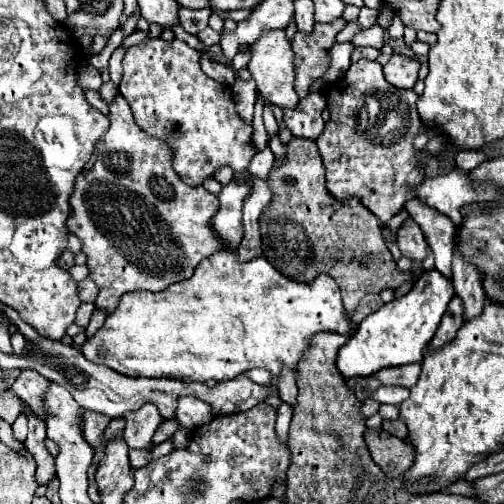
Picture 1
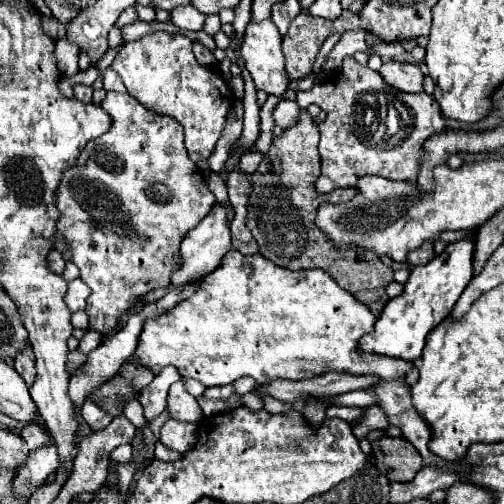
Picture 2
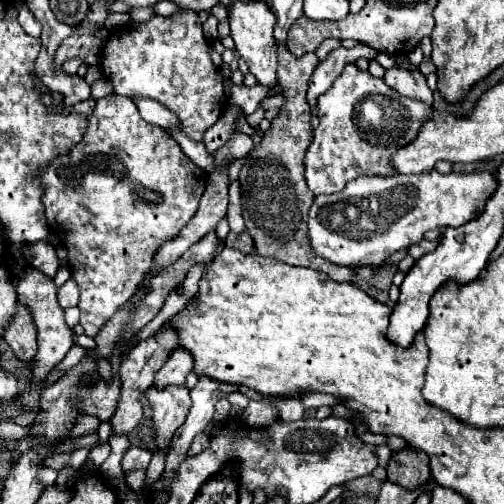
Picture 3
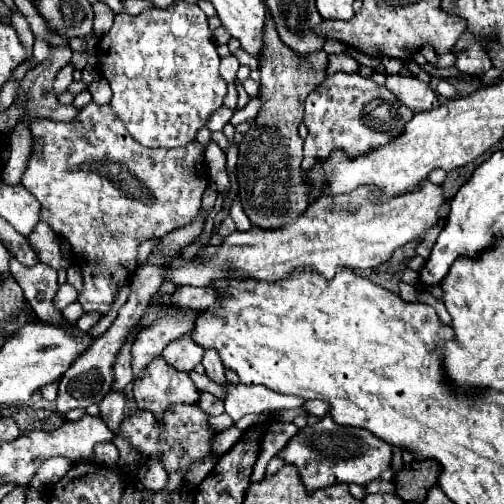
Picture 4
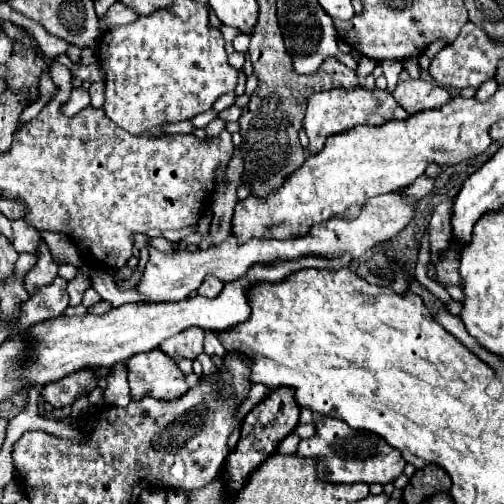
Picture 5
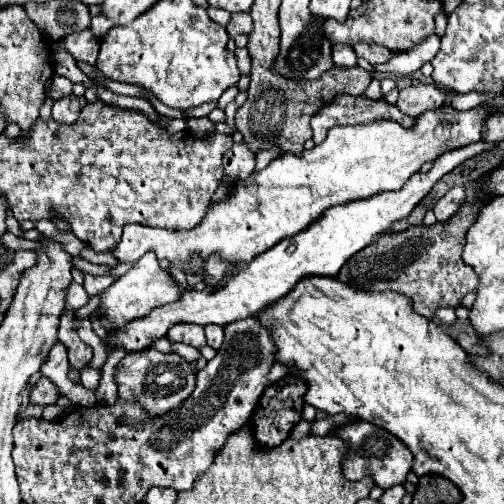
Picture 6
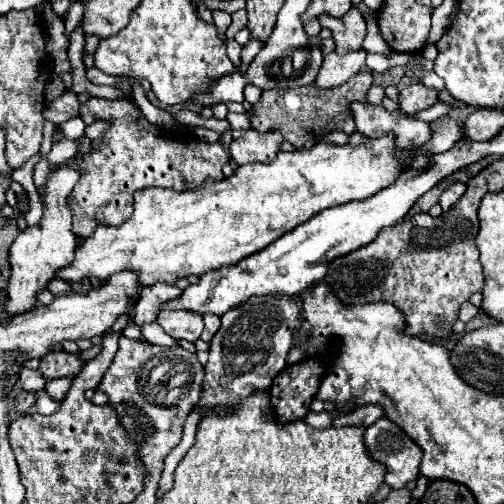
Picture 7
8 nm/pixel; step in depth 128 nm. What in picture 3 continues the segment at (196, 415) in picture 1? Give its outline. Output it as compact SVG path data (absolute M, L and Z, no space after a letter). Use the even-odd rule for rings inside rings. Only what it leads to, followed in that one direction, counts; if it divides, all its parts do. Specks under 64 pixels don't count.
M150 386L148 390L144 390L144 398L150 402L150 408L152 408L152 424L156 428L156 452L162 452L166 448L166 442L176 432L176 428L186 420L188 408L192 406L190 390L186 386L166 386L162 390L156 386Z

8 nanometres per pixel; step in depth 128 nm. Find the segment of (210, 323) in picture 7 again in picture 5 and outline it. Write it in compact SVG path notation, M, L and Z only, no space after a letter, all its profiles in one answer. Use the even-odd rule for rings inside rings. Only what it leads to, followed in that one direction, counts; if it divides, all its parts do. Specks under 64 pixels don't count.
M206 332L206 340L204 340L204 352L208 354L208 356L212 356L212 354L216 354L216 356L222 356L226 350L224 350L224 346L220 344L220 336L218 336L218 332Z

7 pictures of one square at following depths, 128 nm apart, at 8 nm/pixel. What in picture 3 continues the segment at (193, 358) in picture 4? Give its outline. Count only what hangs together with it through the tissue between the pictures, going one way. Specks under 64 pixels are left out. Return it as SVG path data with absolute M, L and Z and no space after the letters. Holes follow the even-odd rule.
M178 348L168 360L166 364L158 370L156 374L156 388L164 388L168 384L184 384L186 376L192 372L192 354L184 348Z

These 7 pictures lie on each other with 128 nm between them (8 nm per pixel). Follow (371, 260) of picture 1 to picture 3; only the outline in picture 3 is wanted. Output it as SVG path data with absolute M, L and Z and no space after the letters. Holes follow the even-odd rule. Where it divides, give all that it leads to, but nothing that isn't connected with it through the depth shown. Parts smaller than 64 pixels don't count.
M278 44L278 68L276 78L282 88L282 96L286 98L280 108L276 120L272 120L270 128L264 132L260 144L252 146L248 160L240 170L240 192L242 192L242 210L246 230L256 242L256 252L266 258L276 258L294 266L310 266L328 274L338 282L352 282L354 276L360 276L358 270L350 270L344 266L334 266L316 258L306 238L306 220L308 210L314 202L314 194L308 190L304 180L304 152L312 140L310 116L312 110L306 106L306 86L316 66L320 64L316 54L308 56L292 56L284 44Z

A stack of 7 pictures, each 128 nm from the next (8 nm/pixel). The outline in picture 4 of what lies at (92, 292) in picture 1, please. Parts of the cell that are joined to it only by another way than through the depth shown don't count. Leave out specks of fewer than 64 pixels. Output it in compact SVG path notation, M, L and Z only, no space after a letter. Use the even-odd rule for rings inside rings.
M62 284L52 302L54 302L56 310L64 310L68 304L72 304L76 300L78 300L78 292L74 292L74 288L70 284Z

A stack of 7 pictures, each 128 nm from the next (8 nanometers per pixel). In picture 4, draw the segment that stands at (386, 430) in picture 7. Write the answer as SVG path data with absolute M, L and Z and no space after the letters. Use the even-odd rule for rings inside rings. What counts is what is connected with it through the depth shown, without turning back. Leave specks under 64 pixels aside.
M326 414L316 424L302 428L280 452L280 456L284 458L284 462L294 464L298 468L308 492L312 492L316 488L334 486L340 482L368 484L380 478L380 474L386 472L392 464L392 450L394 448L388 442L378 440L368 430L340 428L340 424L336 424L332 416Z

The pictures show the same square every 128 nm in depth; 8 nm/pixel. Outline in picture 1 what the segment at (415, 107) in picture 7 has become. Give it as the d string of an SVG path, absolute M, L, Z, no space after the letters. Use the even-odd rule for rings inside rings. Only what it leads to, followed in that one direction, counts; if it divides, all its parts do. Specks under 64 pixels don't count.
M392 54L390 62L384 66L384 76L396 88L412 88L418 80L418 70L420 64L416 60Z

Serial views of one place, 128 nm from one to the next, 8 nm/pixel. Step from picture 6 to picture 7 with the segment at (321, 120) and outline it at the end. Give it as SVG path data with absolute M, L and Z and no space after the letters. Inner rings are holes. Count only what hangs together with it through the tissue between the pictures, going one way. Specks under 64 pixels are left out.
M354 102L352 112L360 134L380 138L392 132L400 148L420 148L420 144L428 144L428 138L432 138L432 128L428 122L412 120L400 110L386 112L382 106Z

